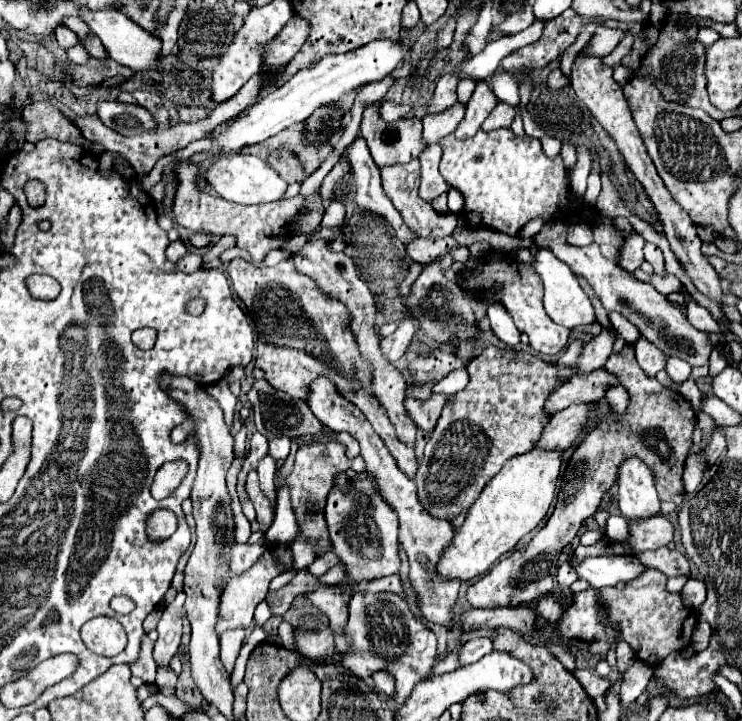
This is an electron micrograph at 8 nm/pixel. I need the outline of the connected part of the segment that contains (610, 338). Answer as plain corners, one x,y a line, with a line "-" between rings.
602,328
602,332
598,336
594,336
584,346
584,354
580,358
578,370
580,372
592,372
596,368
602,368
606,364
608,356
612,354
612,346
614,346
616,338
618,338
618,332
614,328

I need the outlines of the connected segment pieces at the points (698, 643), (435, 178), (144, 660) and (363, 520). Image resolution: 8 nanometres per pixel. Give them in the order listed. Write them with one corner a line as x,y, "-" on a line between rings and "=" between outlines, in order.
699,621
694,630
691,638
691,646
697,652
699,649
705,649
705,646
708,646
712,629
707,622
=
440,144
428,146
428,148
419,155
421,172
418,196
420,196
424,202
428,202
428,204
430,204
434,198
438,198
440,194
444,194
444,192
450,190
450,184
440,176
440,170
438,170
440,156
442,156
=
150,638
142,640
142,654
139,654
136,662
130,665
132,676
142,678
146,684
154,684
156,682
156,662
152,658
152,648
154,642
=
366,476
366,478
350,478
350,488
352,488
352,490
350,490
350,494
348,494
348,496
344,496
338,488
332,488
332,492
328,494
328,500
326,500
326,524
328,524
328,534
330,534
330,540
332,540
332,550
334,550
336,554
340,552
340,560
346,564
346,570
348,570
348,578
346,578
344,582
348,582
348,580
356,580
356,582
358,582
358,580
372,580
372,578
380,578
380,576
390,576
390,574
396,574
396,572
398,572
398,568
400,568
400,554
398,554
398,552
400,552
400,542
398,542
398,518
396,518
394,510
392,510
392,508
390,508
390,506
382,500
382,498
380,498
380,494
376,494
376,486
374,486
374,480
372,480
370,476

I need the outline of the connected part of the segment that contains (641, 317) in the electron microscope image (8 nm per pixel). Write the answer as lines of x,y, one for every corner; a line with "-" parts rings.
550,222
536,236
532,236
532,244
536,246
536,250
548,248
550,252
554,252
558,256
558,260
566,262
578,276
582,276
594,288
596,296
600,298
602,306
608,312
616,310
622,316
626,316
640,330
640,334
646,336
652,344
656,344
664,354
682,358
690,366
698,366
698,368
710,366
712,344
708,342
708,336
704,332
696,330
678,306
668,302
666,296
656,292
650,284
636,280
630,272
622,270
616,262
604,258
598,244
590,244
590,246
582,246
582,248
570,246
566,240
566,228
568,226
564,222

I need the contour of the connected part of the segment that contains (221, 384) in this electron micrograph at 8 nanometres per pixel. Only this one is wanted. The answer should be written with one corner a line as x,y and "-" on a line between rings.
221,379
216,383
207,385
206,391
219,403
224,413
224,420
229,429
232,429
235,418
237,398
229,390
226,380

